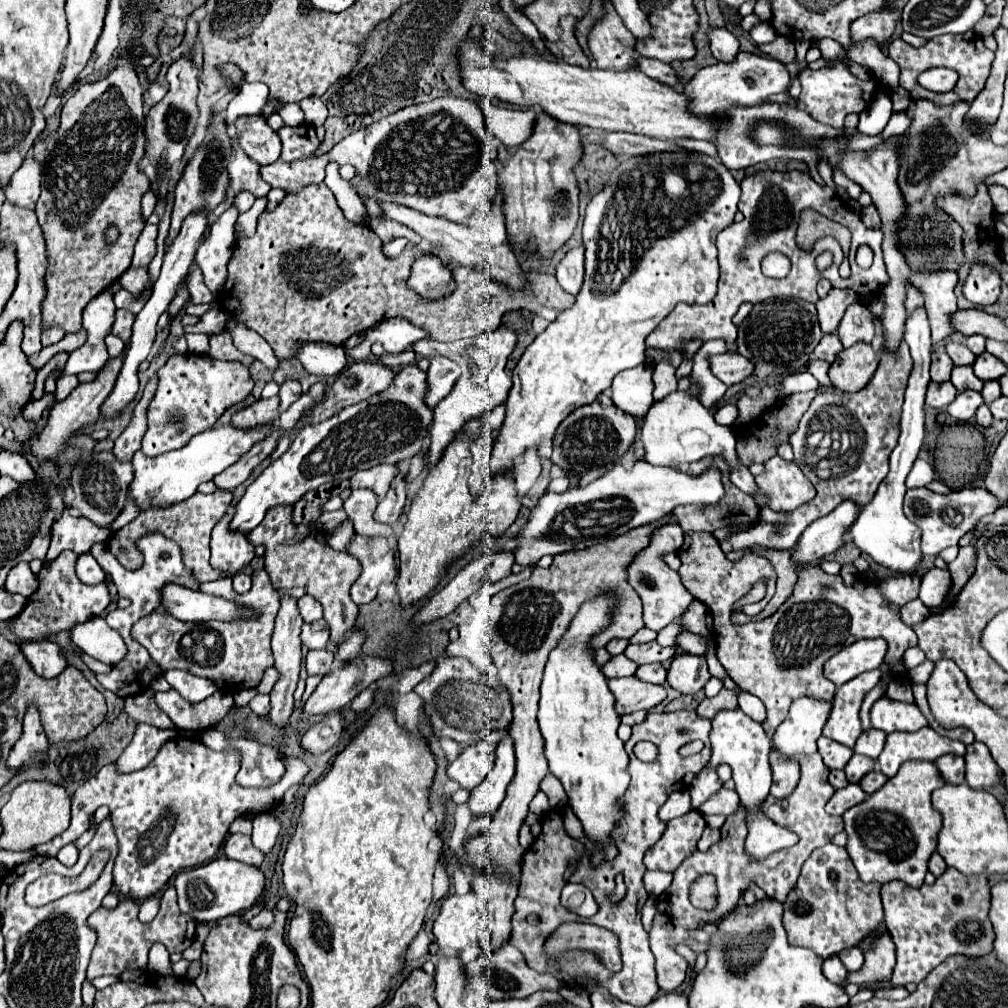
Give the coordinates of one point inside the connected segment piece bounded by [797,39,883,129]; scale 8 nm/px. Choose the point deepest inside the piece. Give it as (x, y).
(828, 95)

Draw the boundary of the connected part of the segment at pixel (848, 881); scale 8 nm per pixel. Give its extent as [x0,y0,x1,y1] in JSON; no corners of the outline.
[783,843,883,959]

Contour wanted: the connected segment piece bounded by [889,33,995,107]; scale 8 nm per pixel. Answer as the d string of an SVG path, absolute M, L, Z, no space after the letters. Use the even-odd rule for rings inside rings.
M941 35L941 37L935 37L931 41L927 41L923 47L911 47L907 45L903 39L895 39L891 45L889 45L889 57L899 65L901 69L901 77L899 77L899 87L903 87L911 99L929 99L931 103L935 105L941 105L941 107L947 107L949 103L955 105L959 101L967 101L971 103L985 87L985 81L991 73L991 63L995 59L995 53L989 51L985 45L983 45L983 39L981 37L975 37L973 39L967 39L965 35ZM929 67L951 67L959 73L959 81L957 81L957 89L951 91L951 93L941 93L939 99L933 99L933 93L923 89L919 83L917 83L917 77L921 71L929 69Z

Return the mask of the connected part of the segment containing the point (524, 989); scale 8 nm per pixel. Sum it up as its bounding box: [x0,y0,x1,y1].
[465,945,561,999]

